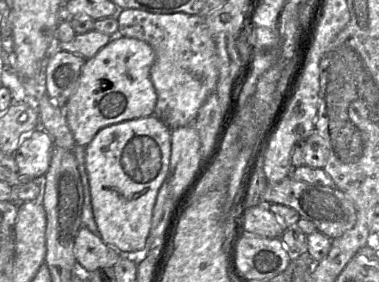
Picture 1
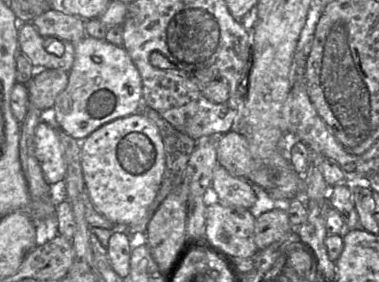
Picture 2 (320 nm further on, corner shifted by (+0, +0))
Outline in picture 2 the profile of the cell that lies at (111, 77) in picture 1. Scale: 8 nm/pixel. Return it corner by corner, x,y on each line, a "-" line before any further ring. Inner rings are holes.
86,35
74,47
74,62
68,73
66,88
57,96
53,107
45,110
53,118
53,127
57,125
77,141
83,141
102,125
117,118
129,116
140,111
143,101
142,81
138,69
123,46
117,46
104,40

